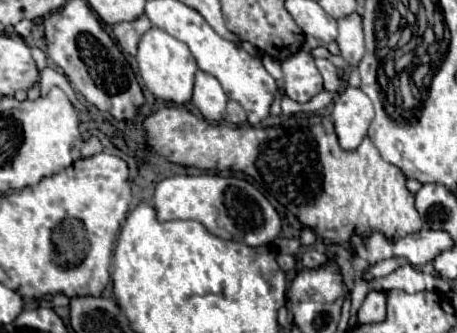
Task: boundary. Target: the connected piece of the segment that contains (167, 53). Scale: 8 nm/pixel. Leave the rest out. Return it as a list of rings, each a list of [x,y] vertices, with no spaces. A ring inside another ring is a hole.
[[[151,27],[139,39],[137,63],[139,63],[141,79],[153,95],[157,95],[165,101],[173,101],[173,103],[187,103],[191,99],[197,61],[183,41],[175,39],[173,35],[169,35],[167,31],[163,31],[159,27]]]

